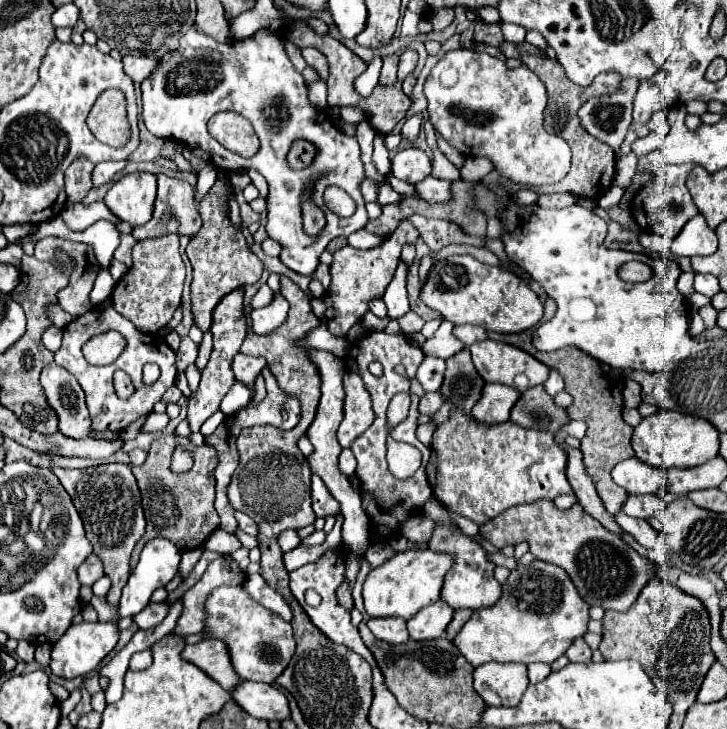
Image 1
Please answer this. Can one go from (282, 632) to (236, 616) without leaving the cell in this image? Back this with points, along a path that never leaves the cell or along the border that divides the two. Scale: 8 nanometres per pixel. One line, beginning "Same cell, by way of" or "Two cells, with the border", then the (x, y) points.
Same cell, by way of (257, 624)

